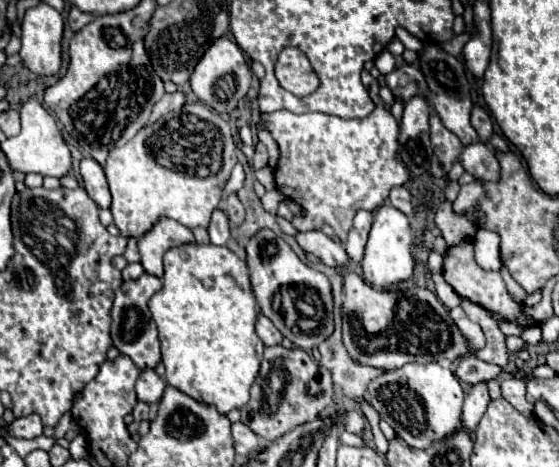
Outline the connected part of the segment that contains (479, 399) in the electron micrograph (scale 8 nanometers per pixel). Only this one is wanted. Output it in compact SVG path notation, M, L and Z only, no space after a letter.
M481 381L477 385L471 387L471 391L465 395L465 401L463 401L463 427L467 431L473 433L475 425L479 423L479 419L483 417L485 409L487 409L487 403L489 403L489 393L487 393L487 381Z

